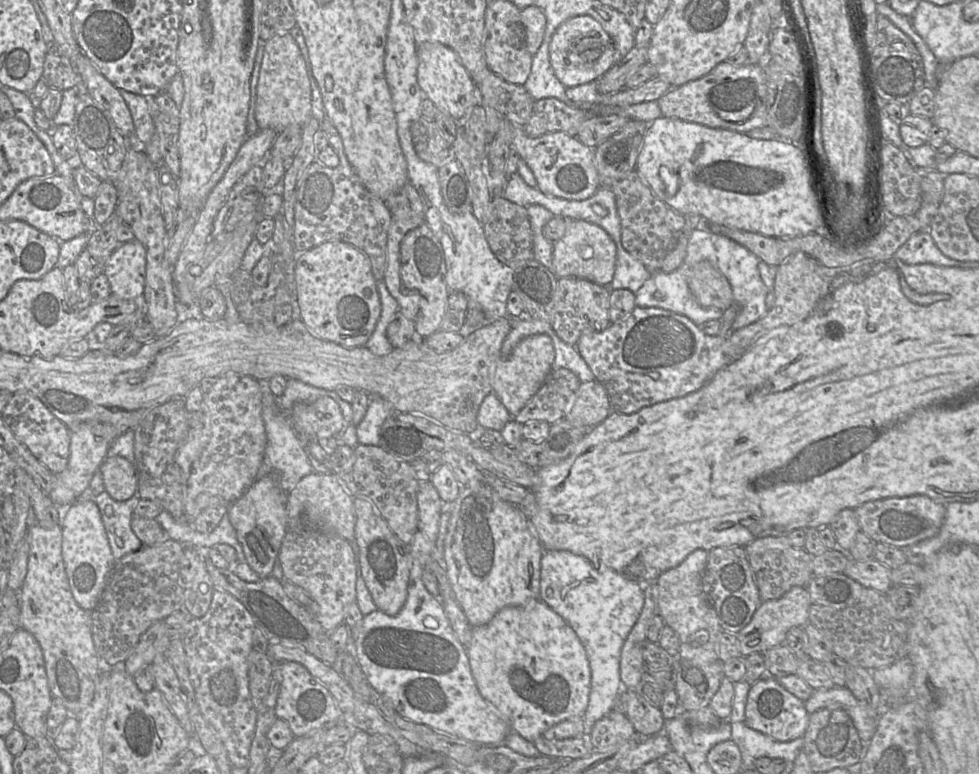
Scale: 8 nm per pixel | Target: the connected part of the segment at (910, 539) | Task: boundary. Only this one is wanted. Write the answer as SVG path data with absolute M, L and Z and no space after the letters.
M926 495L884 498L855 509L860 530L875 543L904 548L937 535L944 523L946 505Z

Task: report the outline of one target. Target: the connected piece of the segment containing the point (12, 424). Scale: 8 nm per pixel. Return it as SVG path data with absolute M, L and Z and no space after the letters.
M28 391L14 393L1 413L15 437L45 465L53 475L62 472L70 455L71 430L54 416L39 398Z

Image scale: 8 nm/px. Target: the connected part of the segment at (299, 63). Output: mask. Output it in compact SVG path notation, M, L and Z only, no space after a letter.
M277 34L263 44L256 87L255 119L259 129L283 131L290 125L304 127L312 117L312 91L305 59L293 36Z

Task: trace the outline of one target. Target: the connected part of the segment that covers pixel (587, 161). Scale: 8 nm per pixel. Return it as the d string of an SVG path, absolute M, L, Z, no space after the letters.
M505 118L502 123L510 130L510 148L518 153L533 172L537 188L544 194L568 200L585 200L599 188L594 149L584 145L576 136L566 132L546 132L530 137L524 127L516 126Z

